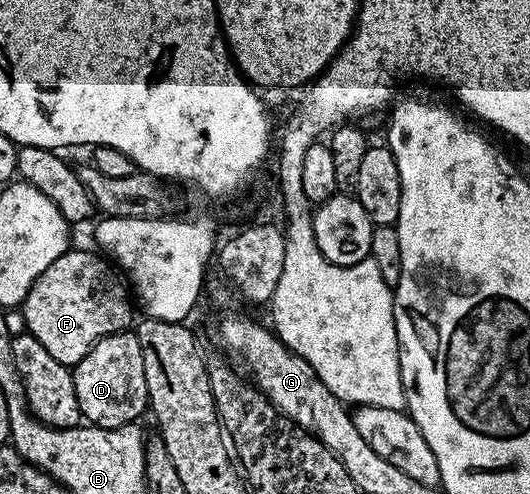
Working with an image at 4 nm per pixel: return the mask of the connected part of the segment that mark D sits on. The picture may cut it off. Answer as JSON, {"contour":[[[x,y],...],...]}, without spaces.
{"contour":[[[121,330],[117,334],[100,338],[91,348],[91,352],[87,352],[87,356],[83,356],[83,360],[79,360],[79,364],[72,367],[72,371],[75,380],[75,396],[79,396],[81,416],[86,423],[99,426],[103,430],[114,430],[126,426],[129,422],[137,422],[144,410],[146,413],[149,406],[147,376],[143,372],[143,348],[139,348],[136,333]]]}

